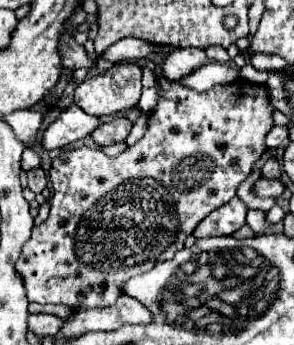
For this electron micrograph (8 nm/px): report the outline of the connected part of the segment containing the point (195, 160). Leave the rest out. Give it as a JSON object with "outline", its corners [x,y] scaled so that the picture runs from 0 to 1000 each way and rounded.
{"outline":[[[544,223],[537,241],[551,252],[551,270],[544,270],[544,293],[537,293],[524,328],[510,328],[510,339],[503,339],[503,380],[497,380],[497,391],[469,414],[435,426],[415,449],[367,455],[340,432],[272,426],[272,432],[238,432],[238,438],[211,443],[204,455],[190,455],[177,467],[177,484],[170,484],[170,525],[177,525],[170,623],[163,623],[163,635],[143,652],[109,664],[109,687],[88,704],[88,716],[75,716],[75,739],[68,739],[61,762],[54,762],[54,780],[68,786],[68,797],[82,797],[82,826],[88,826],[95,872],[116,872],[116,878],[211,878],[211,884],[231,884],[231,890],[293,890],[293,896],[381,884],[408,861],[415,826],[442,803],[456,803],[469,791],[497,791],[531,762],[592,745],[592,728],[612,728],[626,716],[626,693],[639,681],[653,681],[667,652],[694,629],[707,629],[728,606],[755,600],[762,588],[776,588],[803,565],[810,536],[850,507],[864,472],[912,432],[905,414],[898,414],[898,397],[918,380],[918,368],[932,362],[925,357],[932,310],[918,310],[912,264],[905,264],[898,246],[810,229],[803,241],[789,241],[776,252],[728,252],[714,264],[701,264],[701,270],[673,270],[660,258],[633,258],[633,252],[599,246],[599,241],[571,241],[558,223]]]}

